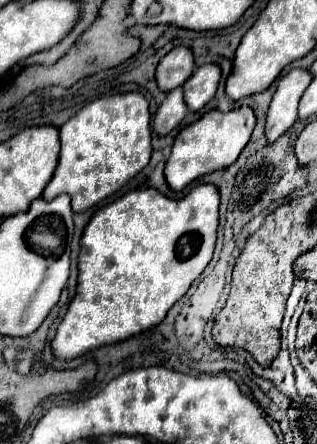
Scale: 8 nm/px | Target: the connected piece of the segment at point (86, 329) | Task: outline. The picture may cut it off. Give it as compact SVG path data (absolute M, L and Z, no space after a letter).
M201 183L191 189L183 199L169 199L153 187L135 189L101 207L87 223L81 237L79 253L79 281L77 295L51 341L53 353L59 359L75 359L101 345L111 345L133 337L141 331L159 325L169 307L173 307L191 287L203 269L209 265L219 227L219 189L211 183Z

